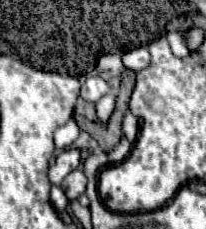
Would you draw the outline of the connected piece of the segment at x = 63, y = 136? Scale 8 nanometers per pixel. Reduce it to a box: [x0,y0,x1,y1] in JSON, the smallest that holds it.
[54,119,80,149]

